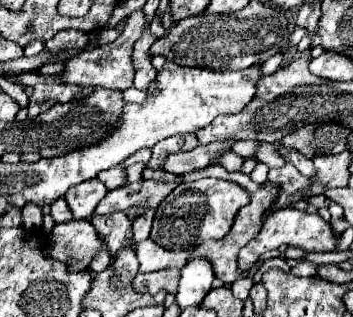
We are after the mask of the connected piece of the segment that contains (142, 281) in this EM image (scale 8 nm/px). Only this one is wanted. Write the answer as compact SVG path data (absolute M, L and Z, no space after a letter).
M158 270L150 274L136 274L132 284L136 286L138 292L158 294L160 290L166 290L168 294L176 294L178 280L180 280L180 270Z

